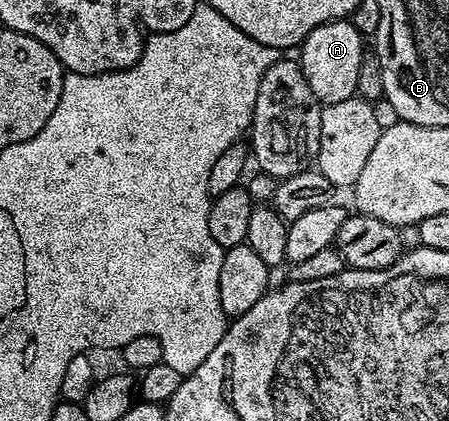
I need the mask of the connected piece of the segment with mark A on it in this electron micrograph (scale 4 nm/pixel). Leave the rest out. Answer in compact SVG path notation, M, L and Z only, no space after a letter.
M348 19L324 23L304 38L300 46L300 64L304 79L308 79L308 87L312 87L312 95L316 95L319 105L343 102L357 94L356 78L360 76L360 63L364 52L362 45L363 37Z

